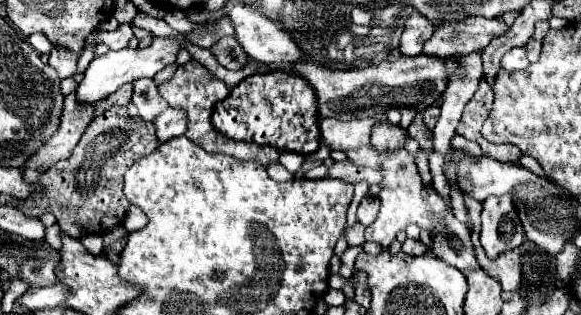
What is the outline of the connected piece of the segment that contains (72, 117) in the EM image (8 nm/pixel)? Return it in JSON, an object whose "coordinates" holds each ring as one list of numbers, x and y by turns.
{"coordinates":[[68,94,64,102,64,116,60,128,34,154,30,154,30,158,22,168,24,178,28,182,34,182,40,172,48,170,58,160,70,158,74,146,80,142,80,136,84,134,90,122,92,122,92,106,78,104,76,96]]}

